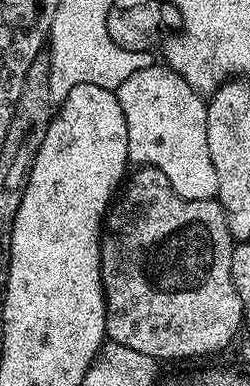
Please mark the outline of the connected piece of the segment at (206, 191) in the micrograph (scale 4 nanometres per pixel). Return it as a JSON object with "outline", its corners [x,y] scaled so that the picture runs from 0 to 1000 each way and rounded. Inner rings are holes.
{"outline":[[[664,166],[568,168],[560,181],[532,187],[532,197],[516,197],[516,207],[476,220],[468,241],[484,290],[500,290],[500,332],[516,352],[512,412],[556,409],[548,415],[556,430],[628,435],[660,456],[660,466],[676,466],[692,497],[740,518],[856,516],[872,505],[876,479],[868,446],[852,446],[852,415],[836,404],[828,269],[816,246],[760,225]]]}

